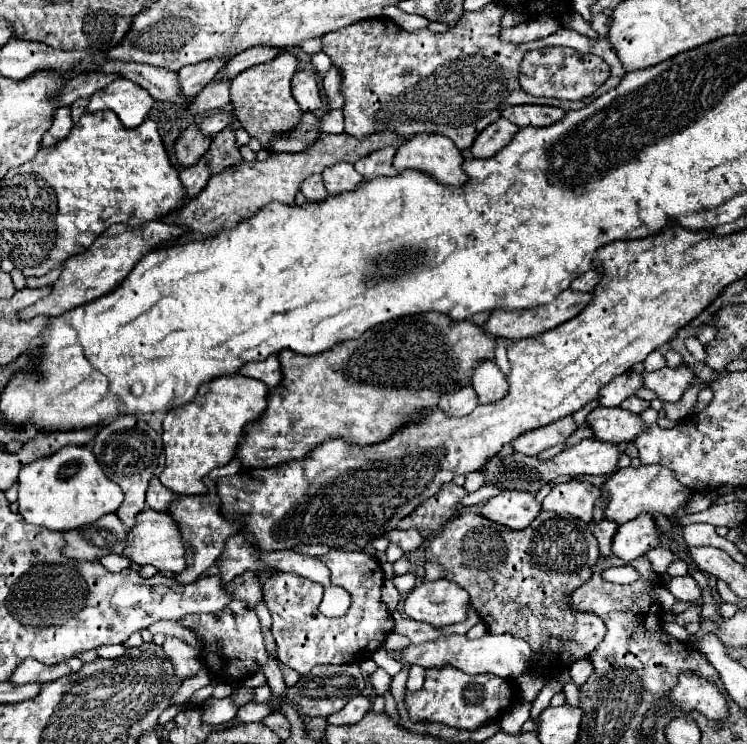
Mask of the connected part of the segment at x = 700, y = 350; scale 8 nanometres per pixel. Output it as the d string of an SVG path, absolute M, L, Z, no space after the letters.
M689 336L685 339L685 345L690 354L701 362L705 362L707 354L705 347L695 337Z

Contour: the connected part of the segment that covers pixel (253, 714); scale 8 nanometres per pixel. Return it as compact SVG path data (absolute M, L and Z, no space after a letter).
M248 703L244 705L242 709L238 709L236 713L236 719L242 721L242 723L252 723L252 721L260 721L264 719L266 715L270 715L272 709L270 705L262 705L262 703Z

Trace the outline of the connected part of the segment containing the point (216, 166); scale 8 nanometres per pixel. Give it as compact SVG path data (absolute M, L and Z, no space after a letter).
M226 129L222 133L218 133L218 139L212 141L208 153L206 153L208 165L212 169L212 173L220 173L222 169L236 165L242 157L238 153L238 145L236 145L236 137L234 137L234 129Z

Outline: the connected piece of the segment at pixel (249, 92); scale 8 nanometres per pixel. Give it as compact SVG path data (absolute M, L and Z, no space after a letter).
M280 53L276 59L254 65L242 73L238 73L230 81L230 97L234 101L234 109L238 117L244 121L244 129L250 133L250 137L260 139L264 149L270 149L270 141L274 135L286 133L298 123L298 117L302 115L300 105L292 97L290 81L296 73L298 59L290 53Z

